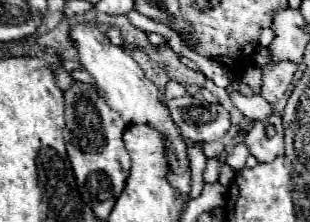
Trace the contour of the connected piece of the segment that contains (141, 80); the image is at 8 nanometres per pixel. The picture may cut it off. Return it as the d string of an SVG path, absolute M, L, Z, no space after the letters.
M94 22L72 26L70 38L74 40L74 46L80 52L80 62L84 66L84 70L92 76L92 80L96 82L98 90L102 92L104 100L108 102L108 106L112 110L116 110L128 126L146 124L162 134L162 138L166 142L166 156L168 156L166 178L172 184L172 188L176 188L180 192L180 196L184 200L188 200L188 194L190 194L190 166L188 166L188 154L186 154L188 142L180 134L180 128L172 122L172 116L168 114L168 108L162 102L160 90L144 76L144 72L140 70L140 66L134 62L134 58L130 54L126 54L120 46L110 44L110 40L98 32L98 26Z

